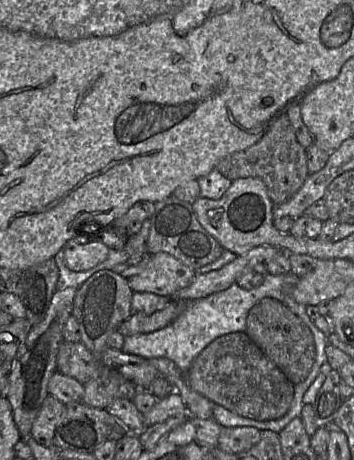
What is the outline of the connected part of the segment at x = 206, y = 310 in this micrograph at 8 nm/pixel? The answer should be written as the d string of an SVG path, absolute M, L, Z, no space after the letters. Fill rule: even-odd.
M290 272L282 275L268 273L260 286L250 290L245 290L234 283L224 291L190 301L186 309L162 329L125 336L121 351L144 359L167 358L185 374L193 360L216 338L233 332L245 332L295 384L293 401L283 417L266 421L239 416L213 403L213 419L221 427L249 426L260 431L272 430L279 433L291 420L301 417L303 396L316 379L321 367L327 362L325 352L328 344L327 334L314 325L307 315L306 306L295 302L289 295L288 289L298 281L299 277Z

